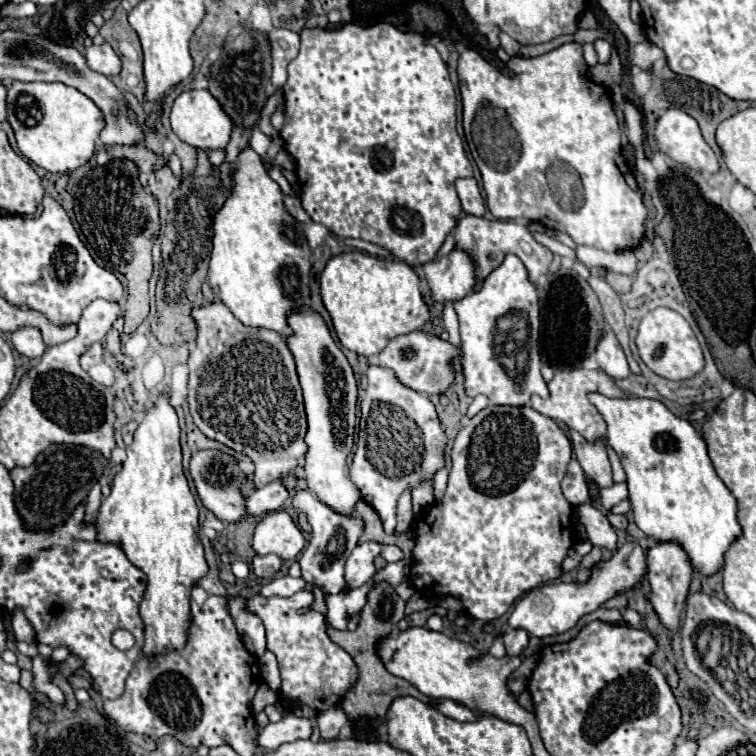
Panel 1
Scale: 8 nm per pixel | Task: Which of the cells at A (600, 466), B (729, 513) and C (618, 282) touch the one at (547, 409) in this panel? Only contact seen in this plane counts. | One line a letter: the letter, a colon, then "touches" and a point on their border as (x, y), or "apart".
A: touches (601, 445)
B: touches (606, 426)
C: apart

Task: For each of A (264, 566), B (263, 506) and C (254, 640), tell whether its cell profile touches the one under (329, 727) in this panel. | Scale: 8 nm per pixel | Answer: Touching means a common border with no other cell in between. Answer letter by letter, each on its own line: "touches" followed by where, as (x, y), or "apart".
A: apart
B: apart
C: apart

